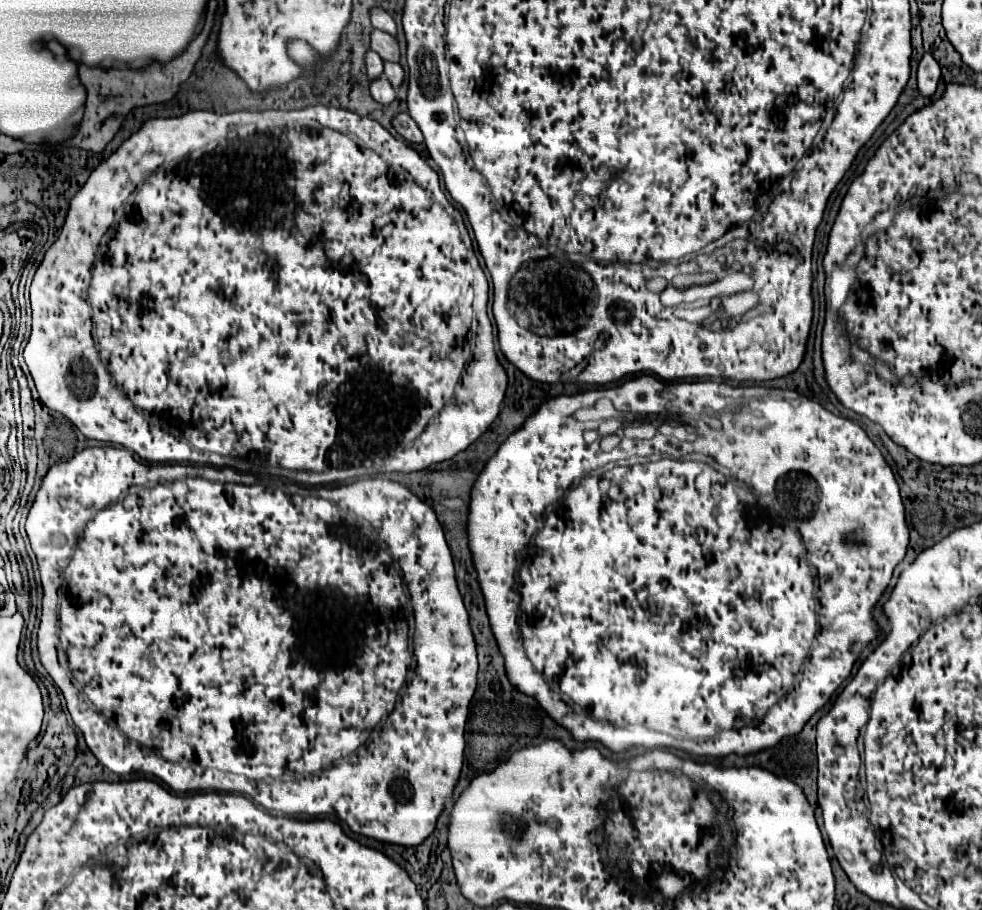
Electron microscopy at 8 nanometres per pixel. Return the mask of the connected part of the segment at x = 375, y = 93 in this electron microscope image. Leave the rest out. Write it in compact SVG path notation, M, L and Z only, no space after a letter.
M381 76L379 80L373 80L373 82L371 82L371 96L373 96L379 104L387 106L387 104L391 104L391 102L395 100L395 90L393 90L393 86L389 84L389 80L387 80L385 76Z

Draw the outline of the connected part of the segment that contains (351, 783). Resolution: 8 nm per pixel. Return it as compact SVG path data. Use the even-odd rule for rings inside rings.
M93 446L93 448L83 448L81 452L77 452L73 458L69 458L65 462L53 464L49 468L49 472L45 474L39 492L35 494L33 506L29 508L29 514L27 514L25 530L27 530L27 536L29 536L31 548L33 548L35 556L37 556L39 574L41 574L41 586L43 586L43 608L41 608L41 624L39 624L39 632L37 632L37 652L39 652L41 664L45 666L45 670L49 672L53 682L63 692L65 702L67 702L67 710L69 710L75 726L81 730L81 734L83 734L83 738L87 742L87 748L111 772L115 772L115 774L145 772L145 774L151 774L151 776L157 776L159 780L163 780L173 792L193 792L193 790L237 792L237 794L249 796L259 806L263 806L267 810L273 810L273 812L281 812L285 816L299 816L299 814L305 814L305 816L331 816L331 818L343 820L353 832L369 836L369 838L375 838L375 840L381 840L381 842L391 842L391 844L401 844L401 846L417 846L417 844L421 844L435 830L437 818L445 810L445 802L451 798L451 794L455 790L455 784L459 780L461 766L463 766L463 750L465 750L465 738L463 738L465 722L467 722L471 698L473 698L475 688L477 688L478 673L477 650L475 650L475 640L473 640L473 632L471 632L471 626L469 626L469 614L467 614L463 598L459 594L457 580L455 580L455 568L453 568L453 558L451 558L449 546L447 546L445 536L443 536L443 528L441 528L433 508L429 504L425 504L423 500L419 500L407 486L403 486L399 482L393 482L393 480L383 480L383 478L367 478L367 480L357 480L357 482L341 484L341 486L315 486L315 488L313 486L309 488L309 486L293 484L293 482L283 482L283 480L267 480L267 482L265 480L255 480L255 482L249 482L249 484L243 484L243 482L213 482L213 480L229 480L229 478L223 478L211 466L143 464L143 462L135 460L133 454L127 448ZM403 604L413 604L413 610L415 610L413 652L409 652L409 644L407 644L407 622L405 622L405 616L401 612ZM55 612L59 616L59 636L57 636L57 640L55 640L55 618L57 618Z

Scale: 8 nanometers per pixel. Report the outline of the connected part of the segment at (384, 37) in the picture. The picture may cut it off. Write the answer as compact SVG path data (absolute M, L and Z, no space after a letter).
M373 30L373 34L371 34L371 50L375 50L385 62L399 62L399 44L387 32Z

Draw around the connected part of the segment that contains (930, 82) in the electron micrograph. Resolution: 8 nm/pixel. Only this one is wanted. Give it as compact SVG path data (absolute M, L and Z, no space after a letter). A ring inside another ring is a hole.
M929 52L923 54L919 68L917 68L917 88L919 88L919 92L923 96L935 94L939 78L941 78L941 68L939 68L937 60Z

